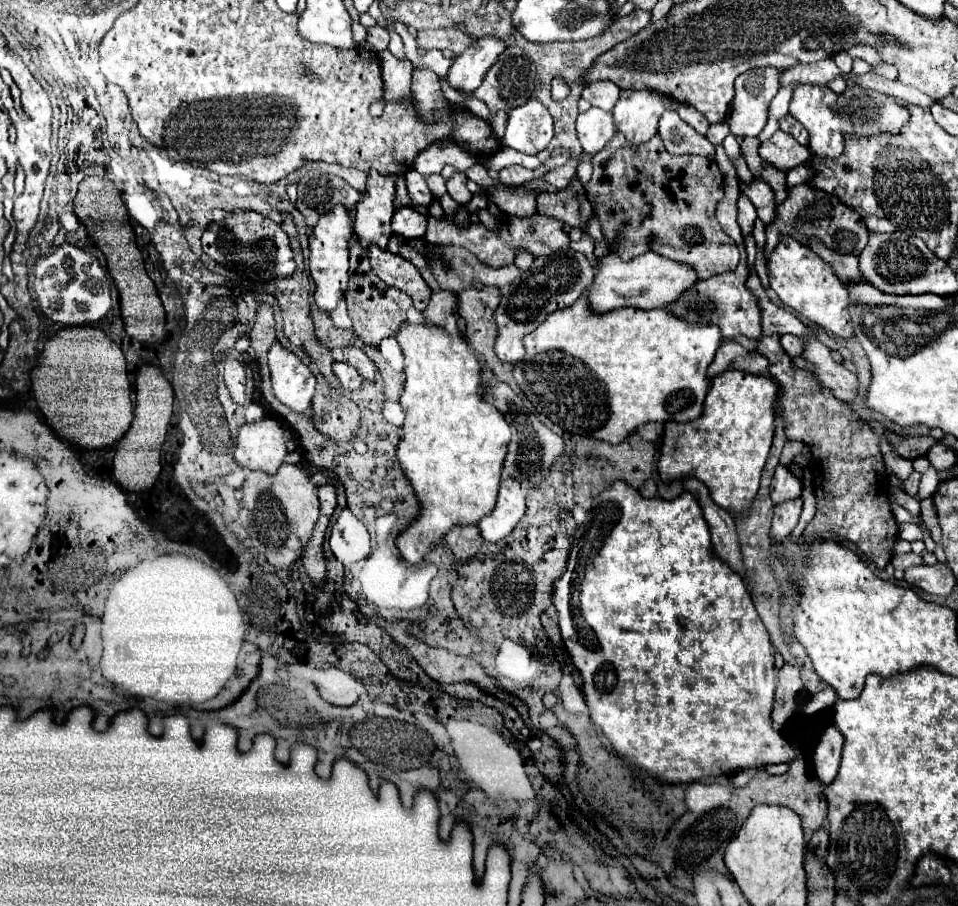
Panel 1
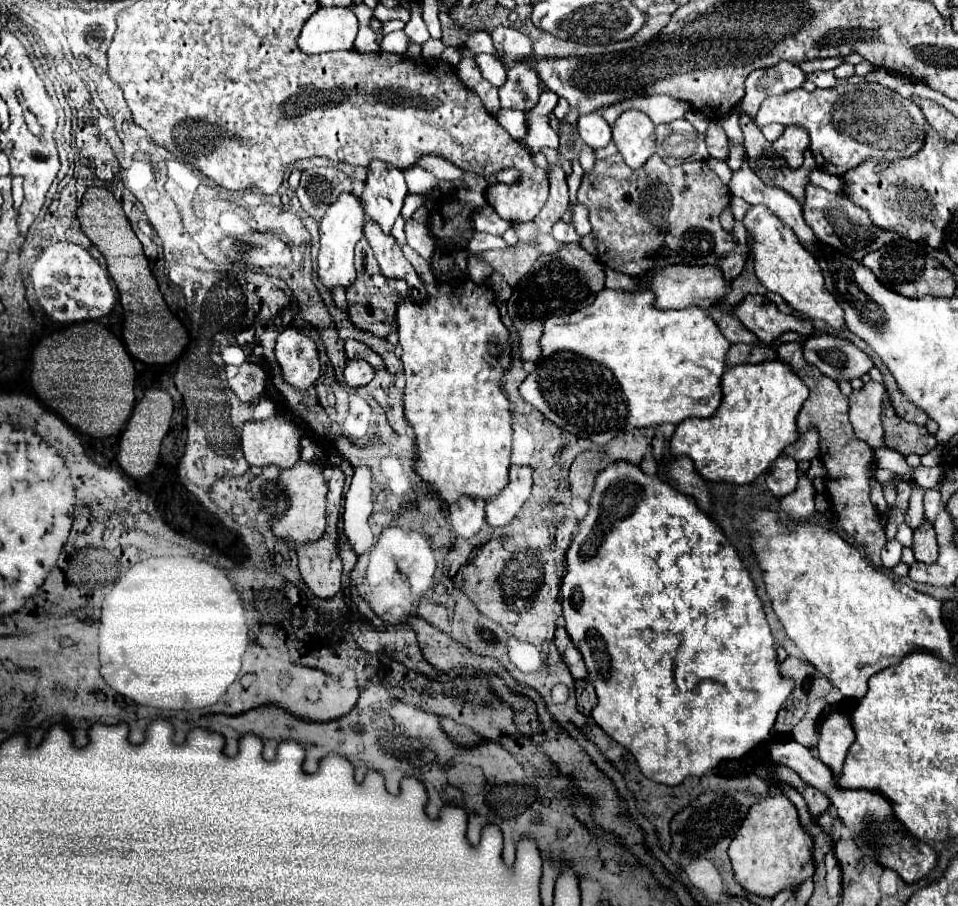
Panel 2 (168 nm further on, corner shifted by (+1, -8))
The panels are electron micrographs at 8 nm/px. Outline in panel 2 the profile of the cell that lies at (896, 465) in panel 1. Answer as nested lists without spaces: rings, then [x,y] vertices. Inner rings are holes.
[[[867,382],[863,390],[855,390],[849,396],[849,418],[855,430],[855,436],[865,440],[871,448],[885,446],[883,428],[881,428],[881,398],[885,388],[879,382]]]

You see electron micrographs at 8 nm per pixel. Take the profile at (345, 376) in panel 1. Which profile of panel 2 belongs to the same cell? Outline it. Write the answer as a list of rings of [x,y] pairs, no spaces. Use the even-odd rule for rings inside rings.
[[[349,360],[347,366],[345,366],[345,384],[351,386],[351,388],[365,386],[365,384],[369,384],[373,380],[373,374],[375,374],[375,370],[371,368],[369,362]]]

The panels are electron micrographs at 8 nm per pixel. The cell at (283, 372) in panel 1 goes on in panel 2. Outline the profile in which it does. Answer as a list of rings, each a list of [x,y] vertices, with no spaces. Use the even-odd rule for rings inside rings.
[[[287,326],[275,346],[283,378],[297,390],[309,388],[319,378],[319,350],[317,344],[295,326]]]

